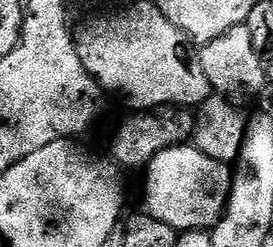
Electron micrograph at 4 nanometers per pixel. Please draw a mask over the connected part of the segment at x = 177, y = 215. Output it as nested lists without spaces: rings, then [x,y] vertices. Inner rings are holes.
[[[174,144],[149,162],[145,174],[144,213],[163,220],[172,230],[209,230],[225,215],[229,204],[231,170],[226,163],[211,160],[196,145]]]

